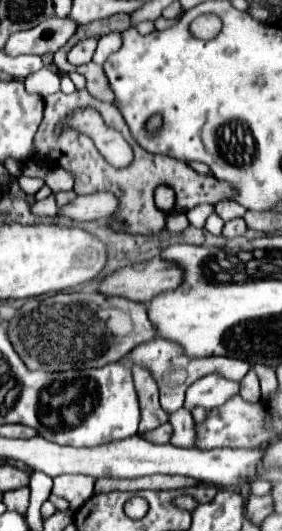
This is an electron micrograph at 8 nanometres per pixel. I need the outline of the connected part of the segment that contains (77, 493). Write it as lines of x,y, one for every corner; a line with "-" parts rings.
78,474
56,476
52,494
68,500
70,510
78,510
94,494
94,478
92,476
78,476

